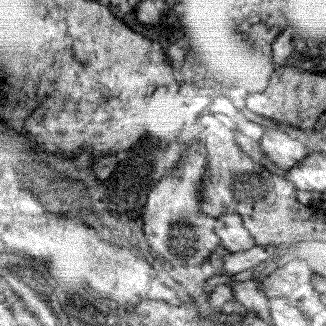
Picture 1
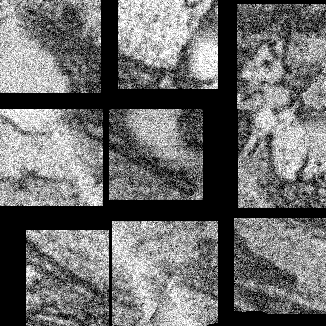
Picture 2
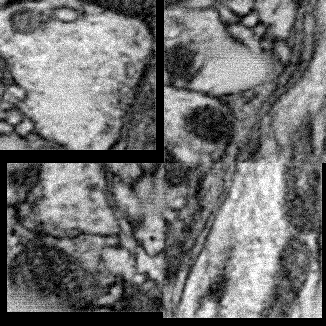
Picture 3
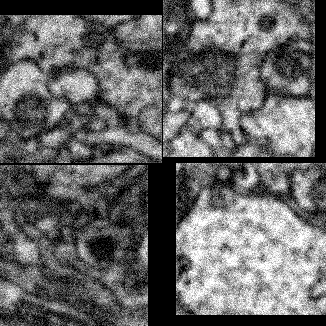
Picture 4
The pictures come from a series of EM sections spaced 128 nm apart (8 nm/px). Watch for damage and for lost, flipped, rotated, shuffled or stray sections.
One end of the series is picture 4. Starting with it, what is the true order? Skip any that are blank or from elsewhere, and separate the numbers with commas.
4, 1, 3, 2

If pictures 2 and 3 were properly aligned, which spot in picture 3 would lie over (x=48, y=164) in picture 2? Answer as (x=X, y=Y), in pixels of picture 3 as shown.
(x=221, y=278)

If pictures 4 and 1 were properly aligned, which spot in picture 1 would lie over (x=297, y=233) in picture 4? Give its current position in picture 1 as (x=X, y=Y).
(x=124, y=62)

